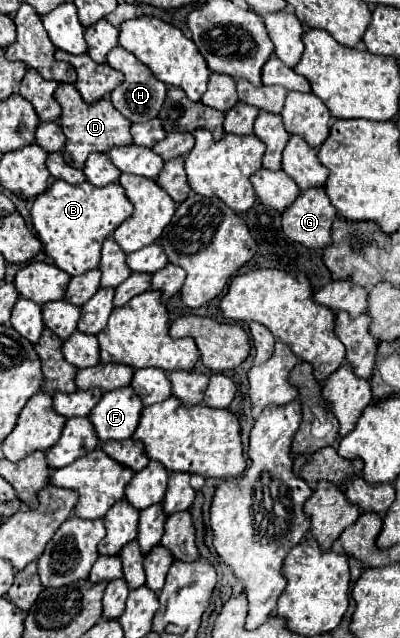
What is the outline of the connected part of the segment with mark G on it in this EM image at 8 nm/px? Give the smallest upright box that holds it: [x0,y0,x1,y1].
[283,186,337,250]

